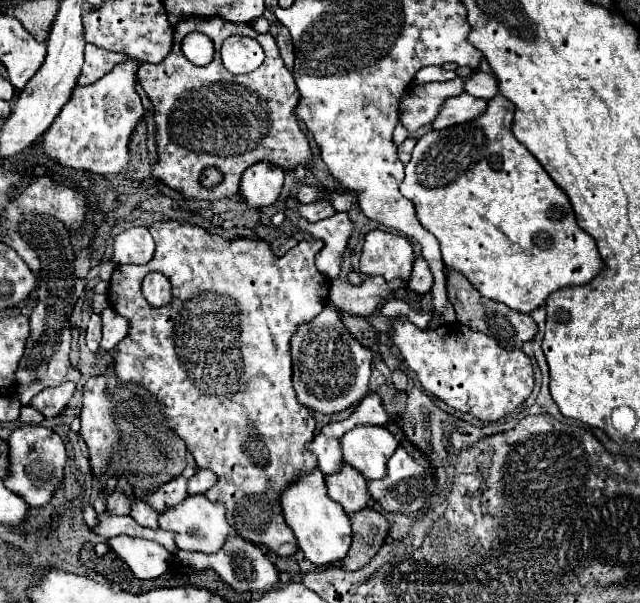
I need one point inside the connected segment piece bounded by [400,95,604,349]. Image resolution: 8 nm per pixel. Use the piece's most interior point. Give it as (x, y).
(501, 221)

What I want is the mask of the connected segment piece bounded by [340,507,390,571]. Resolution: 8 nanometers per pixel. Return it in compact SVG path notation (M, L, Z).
M368 507L350 515L350 521L352 521L352 547L344 561L340 563L340 567L346 571L356 571L364 567L382 547L390 523L382 513Z

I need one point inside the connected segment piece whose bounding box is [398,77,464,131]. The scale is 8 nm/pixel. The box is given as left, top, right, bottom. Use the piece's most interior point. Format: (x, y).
(420, 104)

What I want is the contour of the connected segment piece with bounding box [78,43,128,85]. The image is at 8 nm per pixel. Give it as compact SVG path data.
M88 43L86 53L84 53L84 67L82 67L82 73L78 77L78 83L90 85L90 83L98 81L106 73L110 73L114 65L118 65L126 59L128 57L122 53L112 53L112 51L106 51L106 49L100 49L100 47Z

